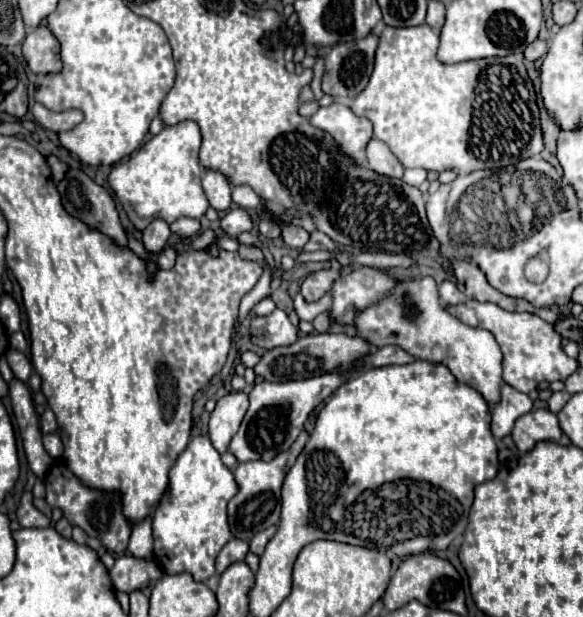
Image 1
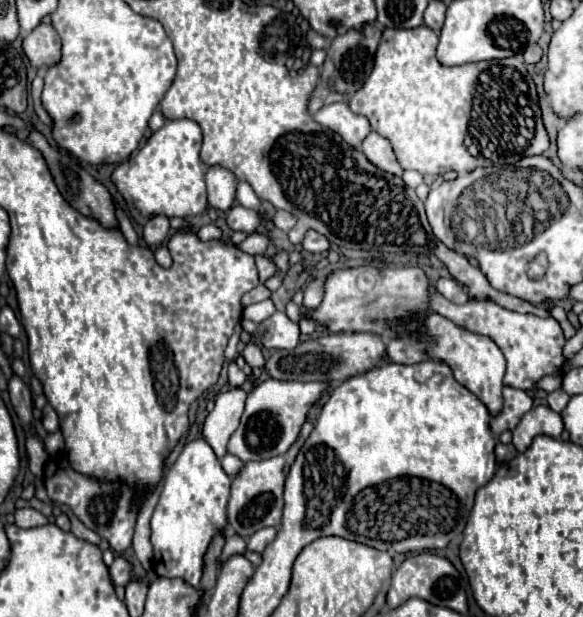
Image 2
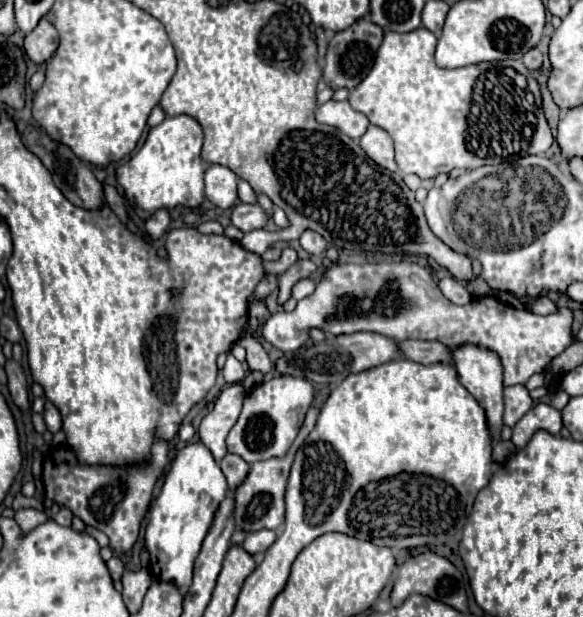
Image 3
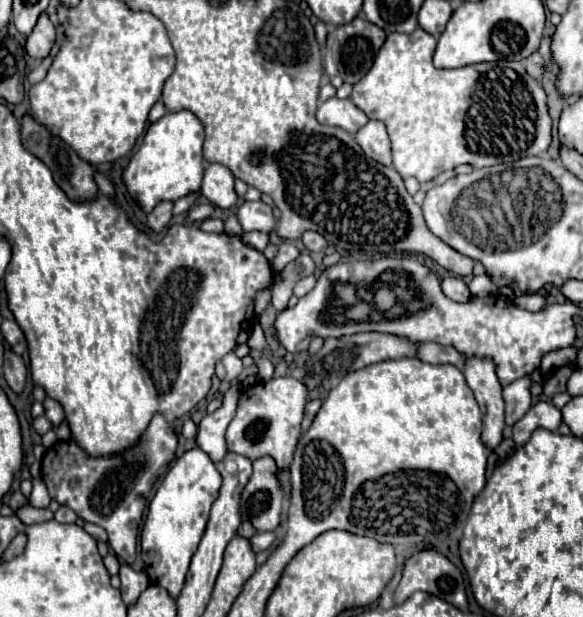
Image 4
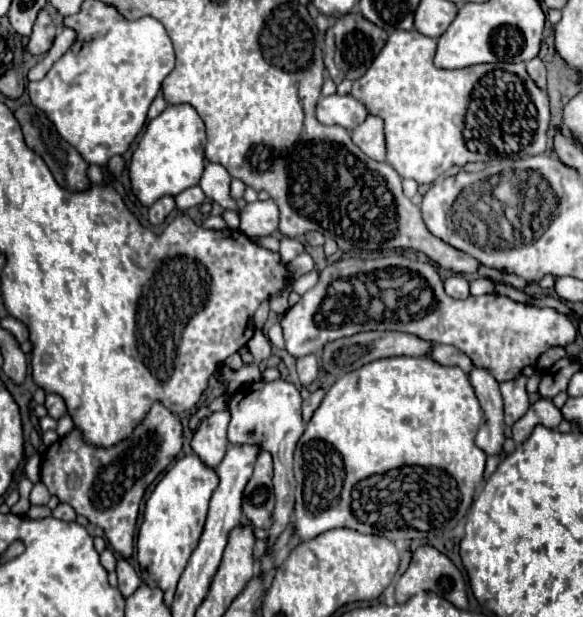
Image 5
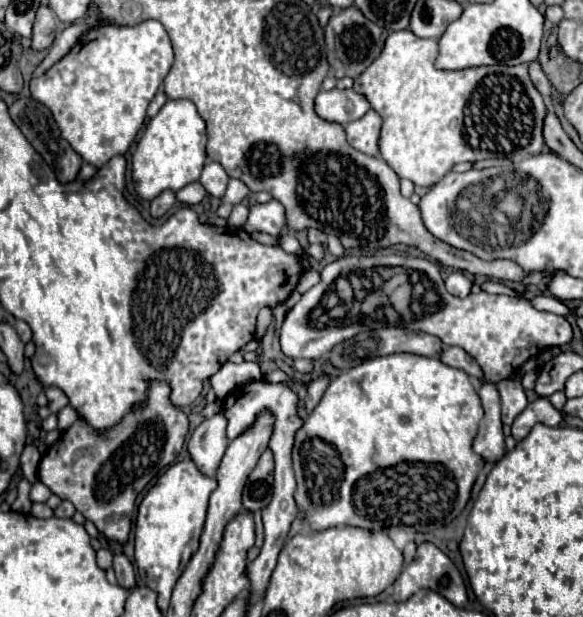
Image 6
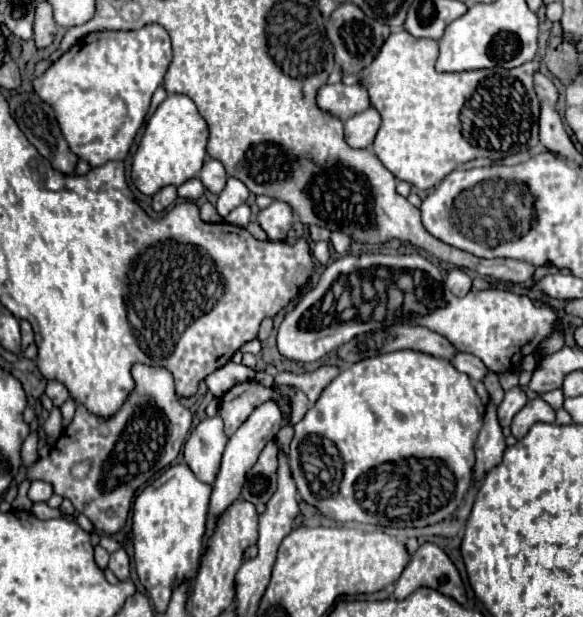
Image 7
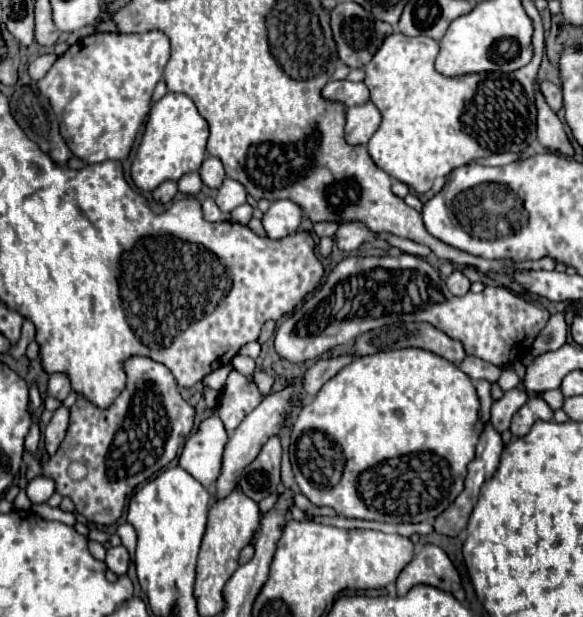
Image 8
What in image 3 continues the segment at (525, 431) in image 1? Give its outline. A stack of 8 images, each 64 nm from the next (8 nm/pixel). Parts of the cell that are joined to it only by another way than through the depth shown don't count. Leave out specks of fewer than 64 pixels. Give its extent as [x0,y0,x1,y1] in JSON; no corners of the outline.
[514,404,562,450]

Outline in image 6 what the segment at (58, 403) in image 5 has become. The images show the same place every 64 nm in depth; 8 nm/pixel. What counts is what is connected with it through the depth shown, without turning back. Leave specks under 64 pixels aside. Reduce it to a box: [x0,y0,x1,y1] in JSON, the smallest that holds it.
[46,386,68,414]

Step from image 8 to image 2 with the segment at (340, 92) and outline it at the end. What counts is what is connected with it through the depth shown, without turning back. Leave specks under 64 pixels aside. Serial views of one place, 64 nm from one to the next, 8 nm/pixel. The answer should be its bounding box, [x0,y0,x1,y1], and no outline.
[314,102,370,148]

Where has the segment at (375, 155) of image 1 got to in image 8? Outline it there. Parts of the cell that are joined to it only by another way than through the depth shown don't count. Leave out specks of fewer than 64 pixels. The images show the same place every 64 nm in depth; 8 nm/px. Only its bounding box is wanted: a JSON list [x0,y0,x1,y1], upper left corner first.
[346,102,380,146]

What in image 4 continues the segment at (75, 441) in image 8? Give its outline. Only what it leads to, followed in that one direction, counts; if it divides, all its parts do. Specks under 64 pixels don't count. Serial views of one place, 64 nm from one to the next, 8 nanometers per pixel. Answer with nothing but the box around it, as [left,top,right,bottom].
[42,414,178,564]

